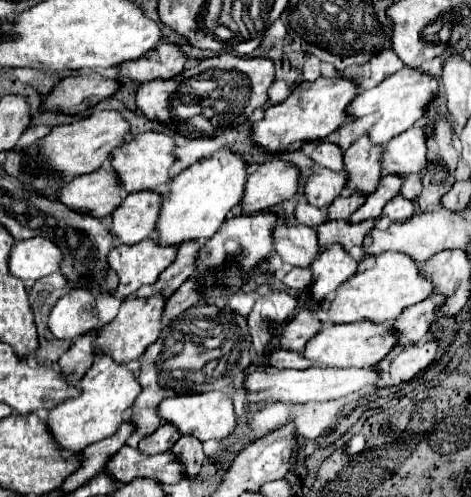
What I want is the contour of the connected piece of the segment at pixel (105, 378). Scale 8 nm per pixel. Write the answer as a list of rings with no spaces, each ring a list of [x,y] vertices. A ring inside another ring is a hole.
[[[101,355],[81,379],[81,389],[83,393],[79,397],[63,401],[47,417],[49,429],[59,447],[69,453],[81,451],[95,441],[111,437],[123,423],[123,413],[141,393],[141,383],[127,365],[117,365],[109,355]]]

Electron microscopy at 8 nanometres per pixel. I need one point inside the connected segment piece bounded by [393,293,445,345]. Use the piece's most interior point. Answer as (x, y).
(413, 325)

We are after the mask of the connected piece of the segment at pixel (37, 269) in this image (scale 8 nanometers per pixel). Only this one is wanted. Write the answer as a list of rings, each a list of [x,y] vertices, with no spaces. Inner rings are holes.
[[[31,237],[15,243],[9,257],[9,271],[23,281],[35,281],[45,275],[59,273],[61,261],[63,251],[57,247],[55,241],[45,237]]]

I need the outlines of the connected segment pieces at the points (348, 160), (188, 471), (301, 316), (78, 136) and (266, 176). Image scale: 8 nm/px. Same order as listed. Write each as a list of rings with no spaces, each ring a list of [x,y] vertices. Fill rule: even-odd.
[[[369,135],[359,137],[345,151],[345,171],[349,173],[349,187],[361,193],[373,193],[377,189],[381,173],[381,149],[383,145],[373,145]]]
[[[181,435],[175,441],[175,445],[173,445],[171,451],[181,459],[187,479],[197,477],[201,473],[203,463],[207,461],[207,455],[203,453],[203,443],[197,441],[197,437],[185,437],[185,435]]]
[[[301,309],[297,311],[297,315],[293,315],[283,331],[281,337],[281,347],[291,349],[291,351],[299,351],[305,349],[305,345],[311,341],[311,337],[315,337],[317,329],[321,329],[321,321],[315,317],[315,313],[311,309]]]
[[[95,111],[75,123],[53,127],[53,131],[39,141],[39,151],[49,169],[63,173],[63,177],[67,179],[73,179],[77,175],[93,173],[101,165],[107,165],[109,153],[113,153],[117,145],[125,143],[127,133],[131,133],[131,125],[119,111]]]
[[[281,159],[267,161],[249,173],[245,195],[243,195],[243,211],[245,213],[261,213],[273,205],[279,205],[291,199],[301,185],[299,169]]]

